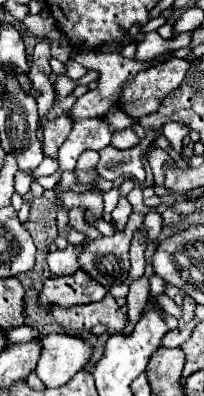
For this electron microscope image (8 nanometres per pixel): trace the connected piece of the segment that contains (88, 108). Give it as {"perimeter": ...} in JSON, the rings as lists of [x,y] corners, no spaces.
{"perimeter":[[[79,50],[79,52],[75,52],[71,58],[77,60],[79,64],[83,64],[85,68],[93,68],[93,70],[99,72],[99,84],[97,84],[97,88],[91,90],[91,92],[87,92],[85,96],[77,98],[77,102],[75,102],[73,108],[69,110],[69,112],[71,112],[71,118],[73,118],[75,122],[85,120],[85,118],[99,118],[99,116],[103,116],[103,114],[109,110],[109,106],[119,100],[119,96],[121,96],[121,86],[125,84],[125,80],[131,80],[137,72],[149,68],[149,62],[127,60],[127,58],[123,58],[119,52],[113,52],[113,54],[103,54],[103,52],[99,52],[99,54],[97,54],[95,50],[93,50],[93,52],[91,52],[91,50]]]}

